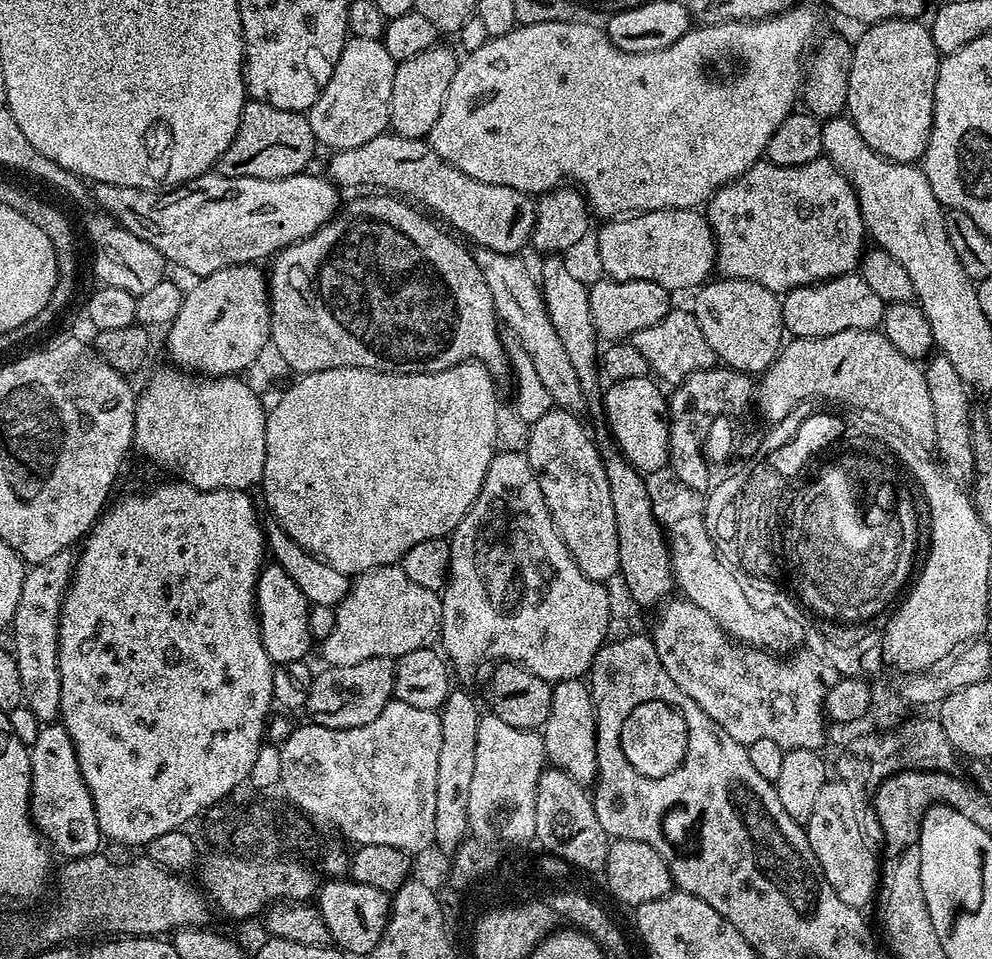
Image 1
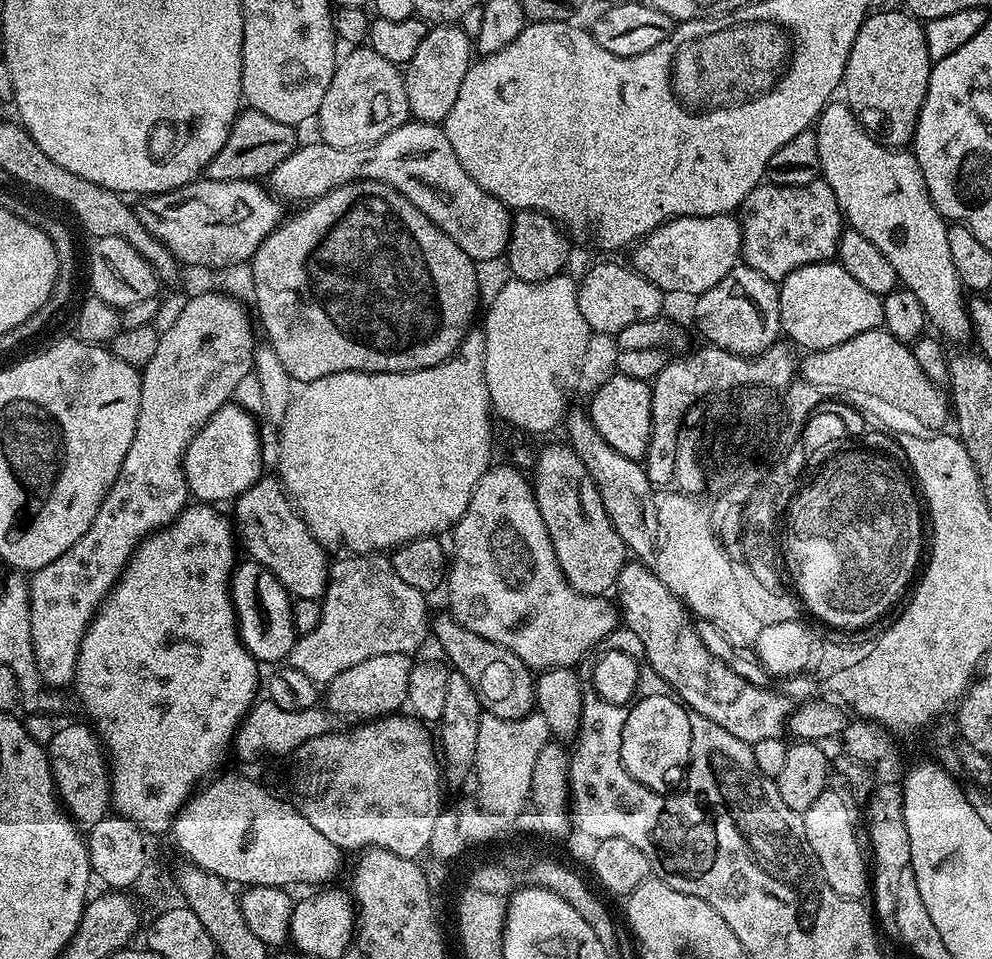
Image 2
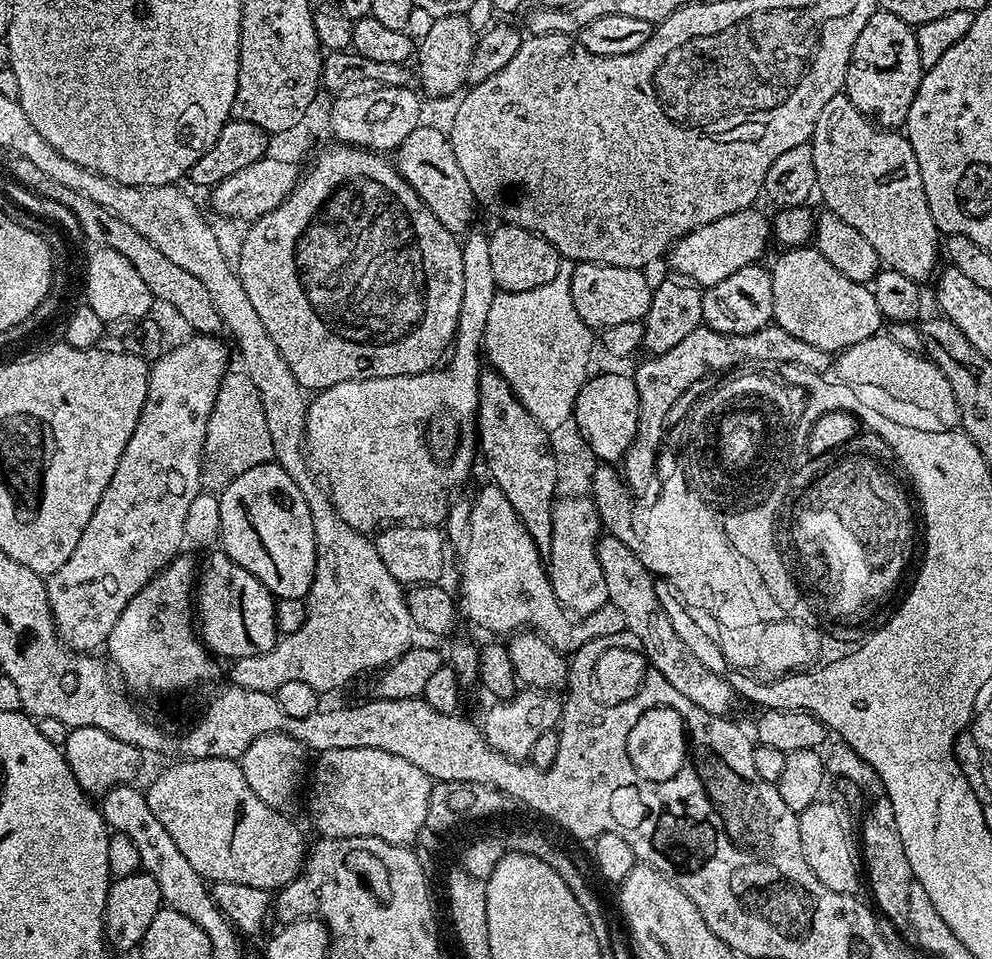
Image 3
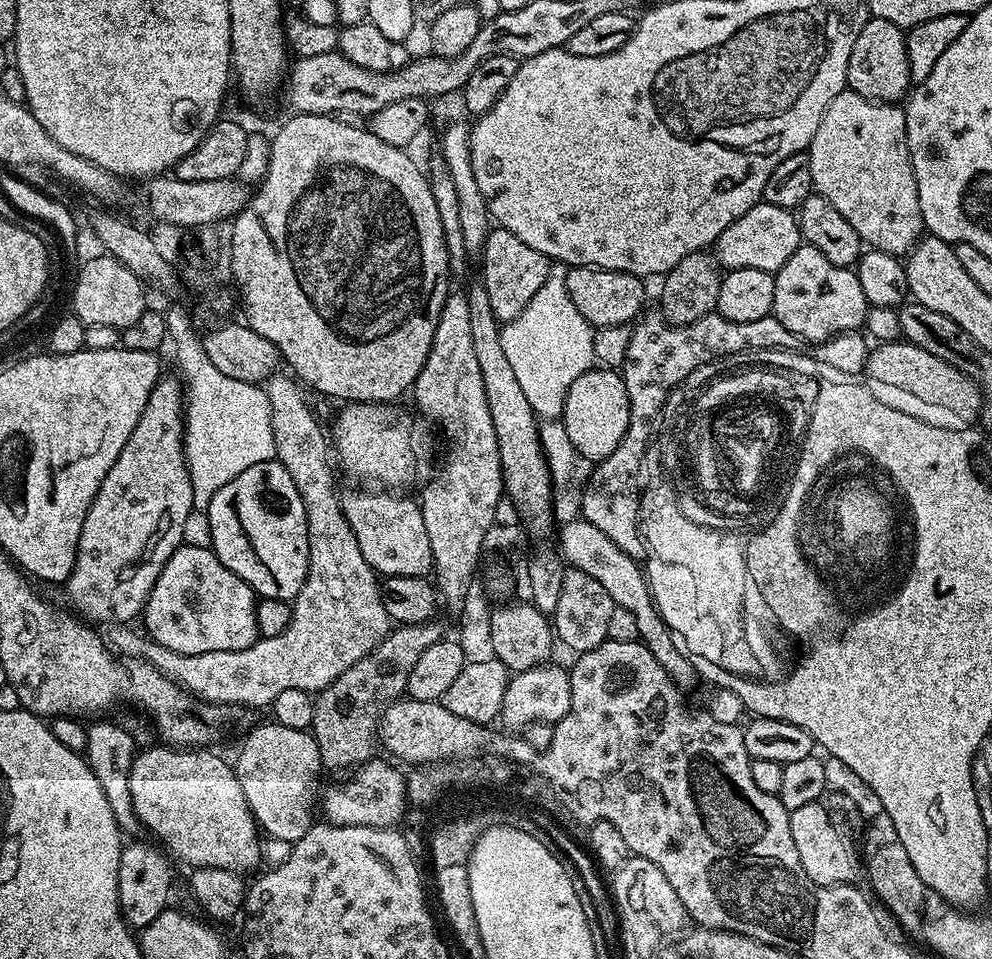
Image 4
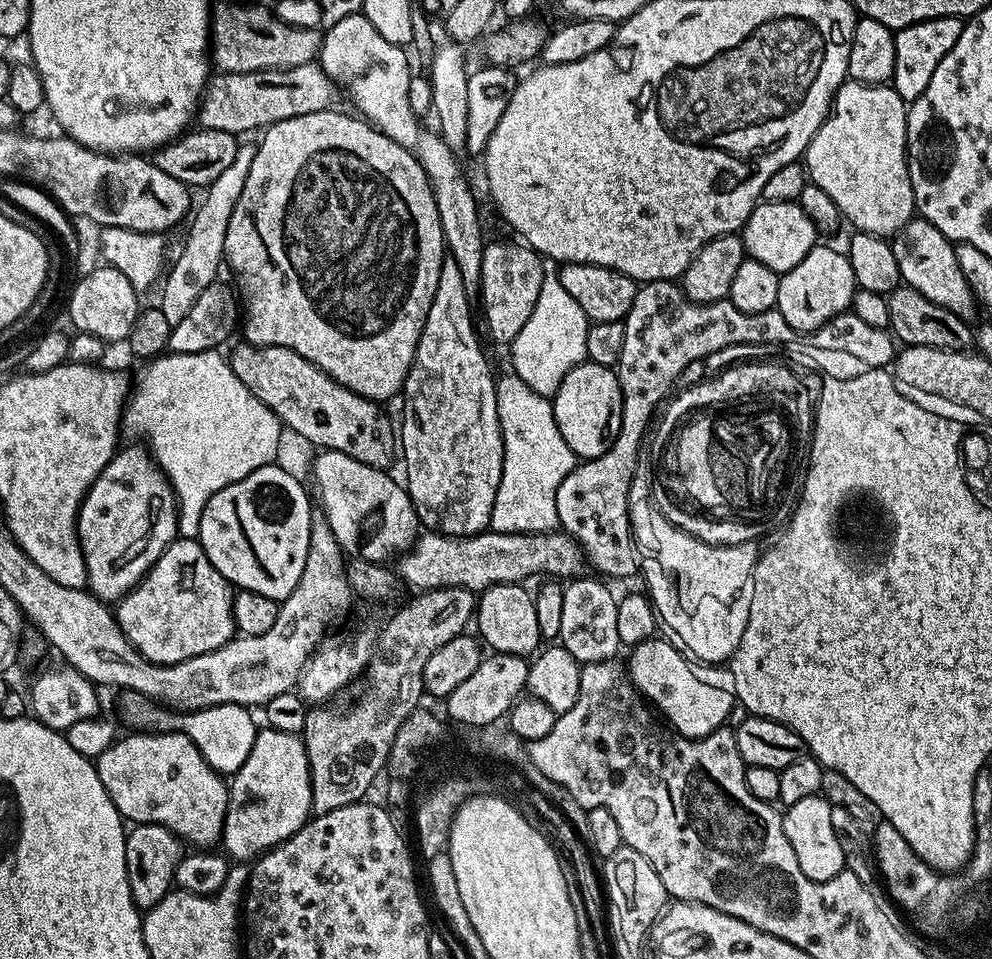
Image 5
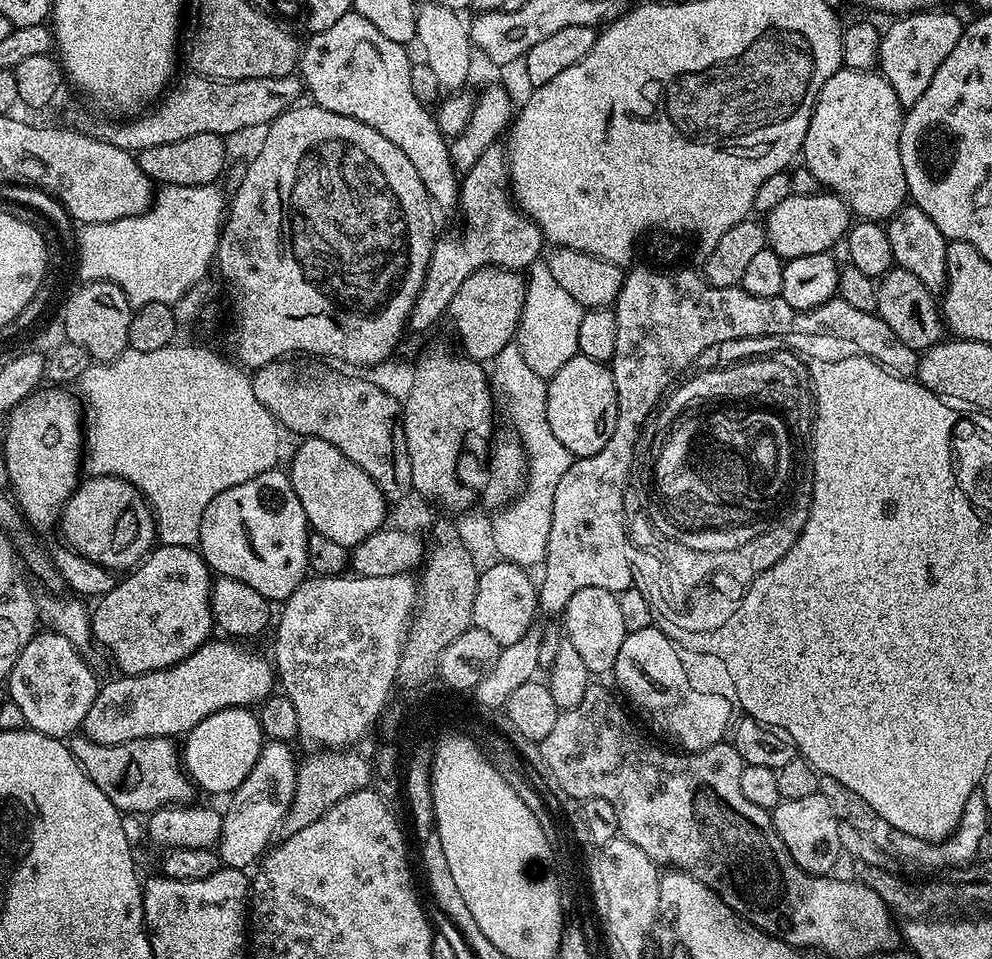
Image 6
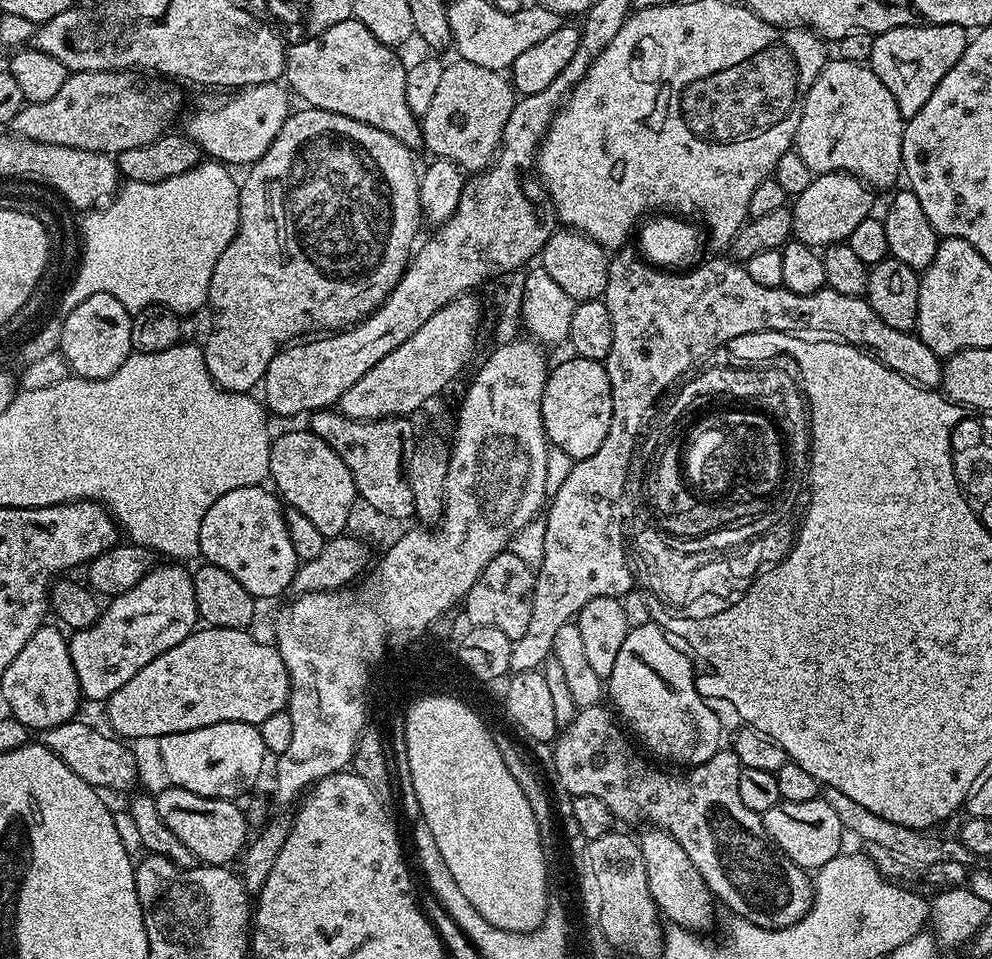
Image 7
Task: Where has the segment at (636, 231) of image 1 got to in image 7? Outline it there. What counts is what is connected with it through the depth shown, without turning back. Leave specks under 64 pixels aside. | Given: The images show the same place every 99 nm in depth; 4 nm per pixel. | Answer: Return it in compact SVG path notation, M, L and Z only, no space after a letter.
M826 172L817 175L802 190L802 194L795 197L791 205L792 236L801 240L808 248L823 250L831 244L842 244L858 226L858 222L869 219L872 212L873 189L863 180L847 172Z

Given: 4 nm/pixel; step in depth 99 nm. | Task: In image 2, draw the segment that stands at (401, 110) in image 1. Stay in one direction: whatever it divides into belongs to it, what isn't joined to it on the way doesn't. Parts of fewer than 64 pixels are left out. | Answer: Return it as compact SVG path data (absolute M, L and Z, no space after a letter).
M455 23L429 27L418 54L403 69L408 111L415 119L426 124L440 124L450 114L450 106L458 102L458 90L462 90L462 78L474 63L474 44Z

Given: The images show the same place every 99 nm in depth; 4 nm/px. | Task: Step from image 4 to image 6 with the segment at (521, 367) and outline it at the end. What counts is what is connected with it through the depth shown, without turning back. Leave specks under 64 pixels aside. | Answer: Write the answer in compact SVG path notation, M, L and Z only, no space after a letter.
M547 259L536 260L526 269L524 305L515 343L519 344L526 366L530 366L534 374L550 378L578 354L578 329L585 311L574 298L570 298L570 294L566 294L566 290L562 290L562 286L558 286Z

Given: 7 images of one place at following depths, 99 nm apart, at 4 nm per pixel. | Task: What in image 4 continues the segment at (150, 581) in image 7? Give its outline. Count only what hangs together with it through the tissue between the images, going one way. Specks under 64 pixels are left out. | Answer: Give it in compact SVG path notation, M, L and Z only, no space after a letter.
M185 542L162 566L142 613L143 631L166 650L206 654L214 650L246 650L260 636L256 621L257 595L250 585L226 570L211 547Z

